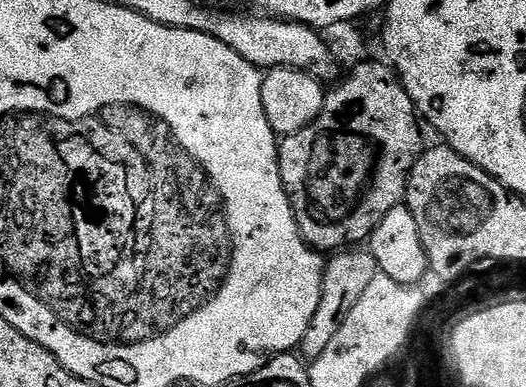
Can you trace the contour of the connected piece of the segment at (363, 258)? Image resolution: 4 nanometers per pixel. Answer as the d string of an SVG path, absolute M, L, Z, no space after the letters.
M345 249L334 254L326 262L319 307L315 309L315 317L311 317L311 325L299 348L300 354L306 360L312 361L319 358L323 349L327 349L327 345L331 345L331 337L335 337L335 333L339 333L339 325L345 320L345 315L351 309L351 305L355 305L355 301L359 297L363 297L367 285L371 285L371 281L378 274L377 260L365 249Z

